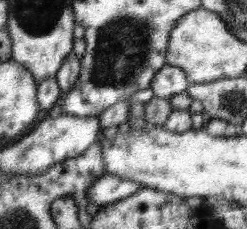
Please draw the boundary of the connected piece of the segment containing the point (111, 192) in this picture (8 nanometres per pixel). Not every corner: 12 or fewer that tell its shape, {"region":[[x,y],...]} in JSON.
{"region":[[117,175],[100,178],[88,200],[105,206],[143,188]]}

